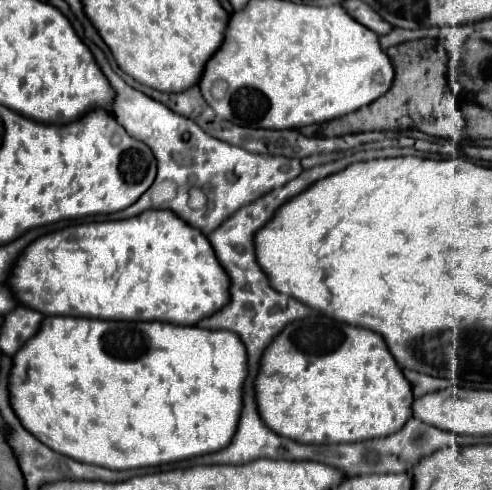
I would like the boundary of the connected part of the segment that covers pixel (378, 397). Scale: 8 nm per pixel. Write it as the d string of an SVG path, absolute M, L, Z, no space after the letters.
M313 314L287 324L263 352L259 374L253 380L257 412L279 436L301 444L339 444L361 442L389 436L411 418L413 392L401 368L387 350L383 338L367 328L347 326L343 322Z

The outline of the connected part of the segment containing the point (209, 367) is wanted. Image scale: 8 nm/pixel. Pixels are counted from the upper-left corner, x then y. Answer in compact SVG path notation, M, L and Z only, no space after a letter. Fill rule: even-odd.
M45 316L37 336L13 356L13 366L9 372L9 404L13 404L13 412L25 430L37 436L45 446L69 456L73 460L81 460L87 464L105 466L111 470L131 470L131 468L147 468L161 466L179 460L187 460L201 454L211 454L225 448L237 428L241 414L241 388L247 376L247 356L245 346L233 332L213 332L199 326L177 326L167 322L113 322L113 320L89 320L89 318L71 318L71 316Z

